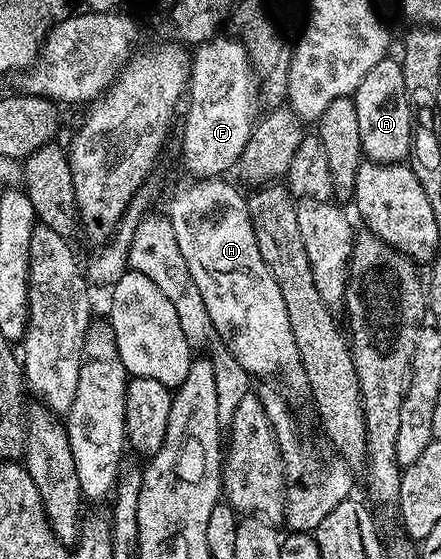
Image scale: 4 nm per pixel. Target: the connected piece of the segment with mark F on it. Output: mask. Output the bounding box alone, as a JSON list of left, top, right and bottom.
[181,36,259,179]

